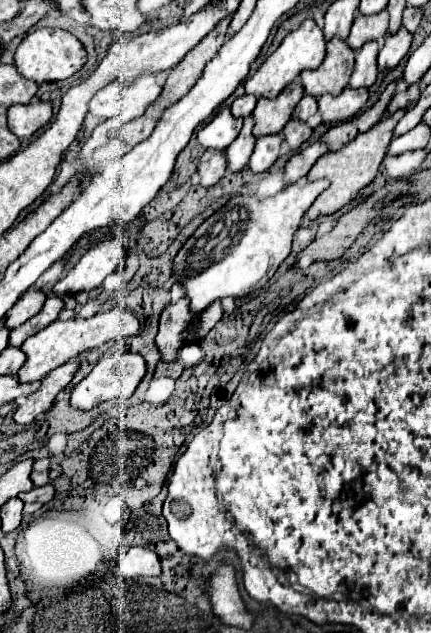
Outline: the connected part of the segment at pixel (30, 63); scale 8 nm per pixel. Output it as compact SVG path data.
M40 28L32 34L28 34L22 44L16 50L16 68L24 78L30 78L38 84L42 82L54 82L54 80L66 80L72 74L76 74L86 62L86 50L80 44L76 36L72 36L66 30L56 28Z

